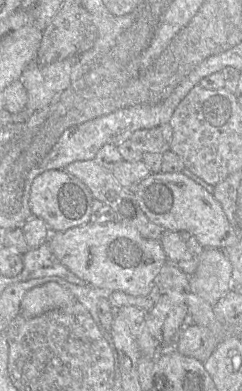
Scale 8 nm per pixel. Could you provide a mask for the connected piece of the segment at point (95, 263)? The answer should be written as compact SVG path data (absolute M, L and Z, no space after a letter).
M116 220L92 223L54 232L49 243L54 256L90 285L109 292L146 295L156 287L156 278L168 262L161 243L142 236L131 224Z

